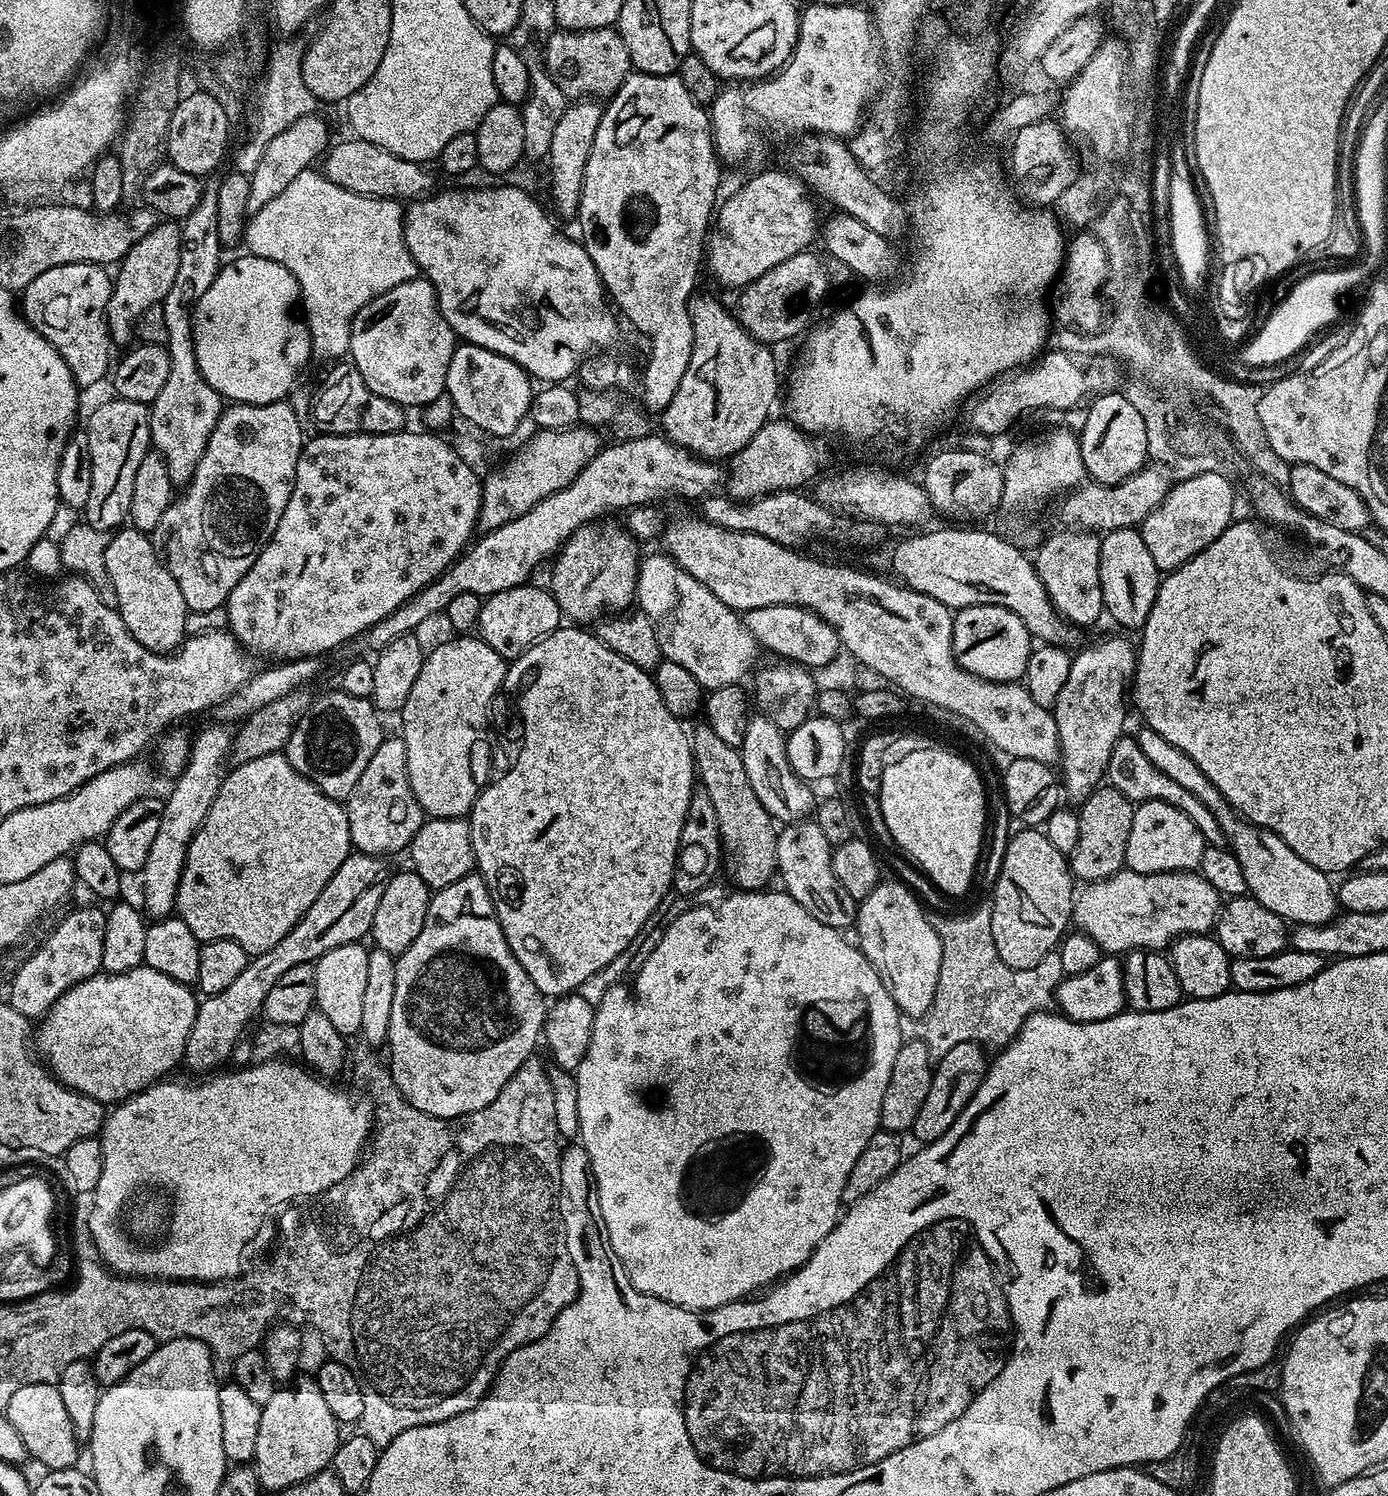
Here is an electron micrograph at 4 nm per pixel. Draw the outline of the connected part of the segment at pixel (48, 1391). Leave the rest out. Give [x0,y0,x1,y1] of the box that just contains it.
[6,1384,81,1469]

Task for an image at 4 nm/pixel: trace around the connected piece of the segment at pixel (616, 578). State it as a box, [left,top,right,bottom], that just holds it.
[550,523,642,622]

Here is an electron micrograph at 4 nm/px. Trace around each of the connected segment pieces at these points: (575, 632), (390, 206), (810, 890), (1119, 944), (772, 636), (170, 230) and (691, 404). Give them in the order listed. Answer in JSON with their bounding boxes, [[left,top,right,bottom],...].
[[470,626,697,998],[243,171,418,362],[776,819,858,930],[1071,870,1222,954],[742,604,841,670],[107,222,180,346],[662,294,782,462]]

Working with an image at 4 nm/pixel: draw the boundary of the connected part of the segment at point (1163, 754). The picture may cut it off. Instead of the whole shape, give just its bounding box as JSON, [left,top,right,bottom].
[1134,726,1339,926]

